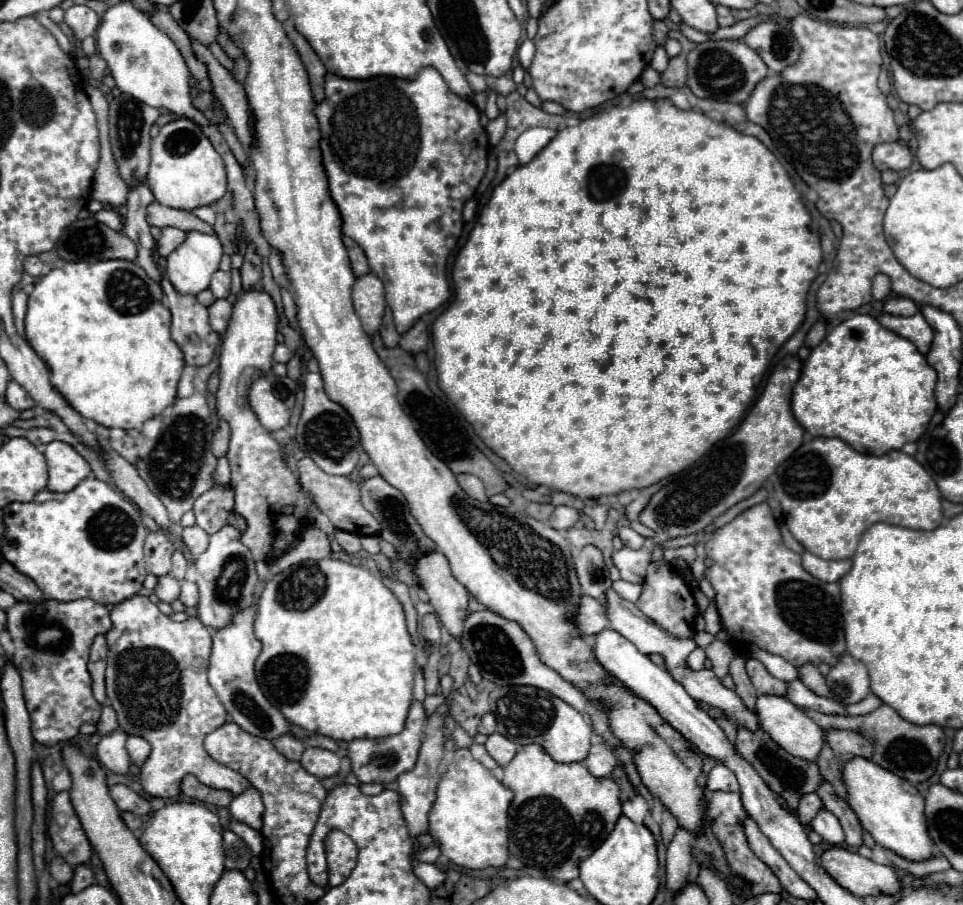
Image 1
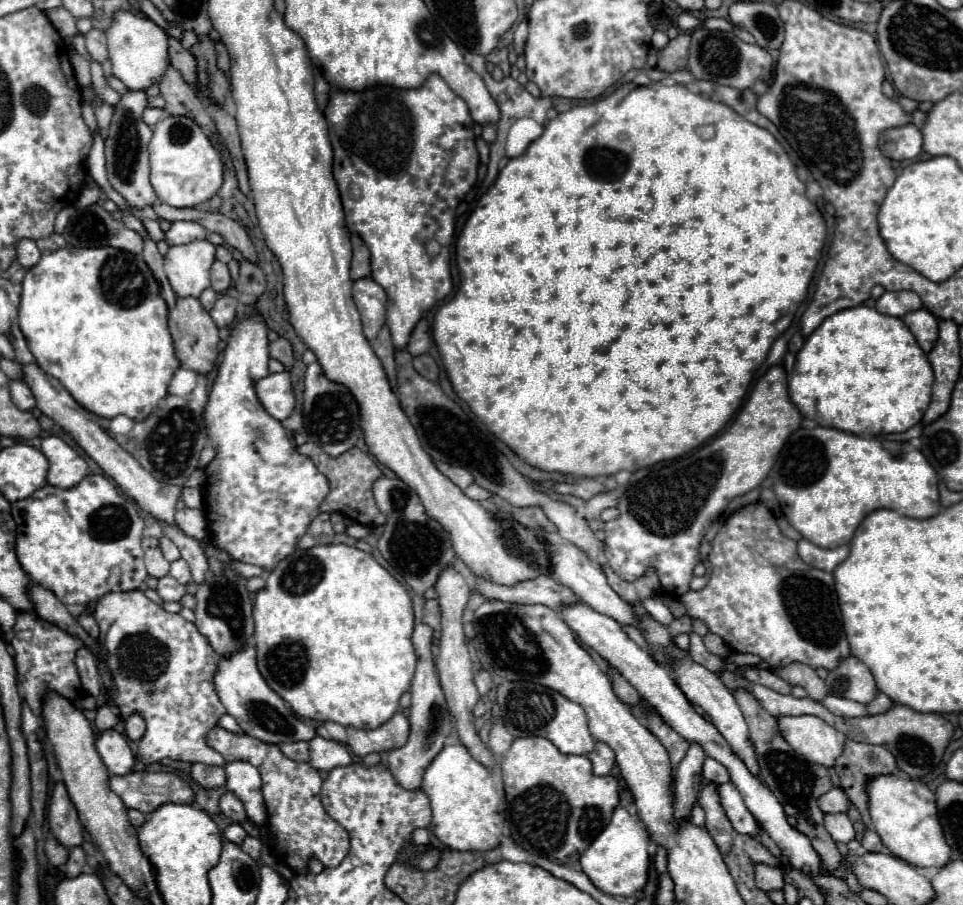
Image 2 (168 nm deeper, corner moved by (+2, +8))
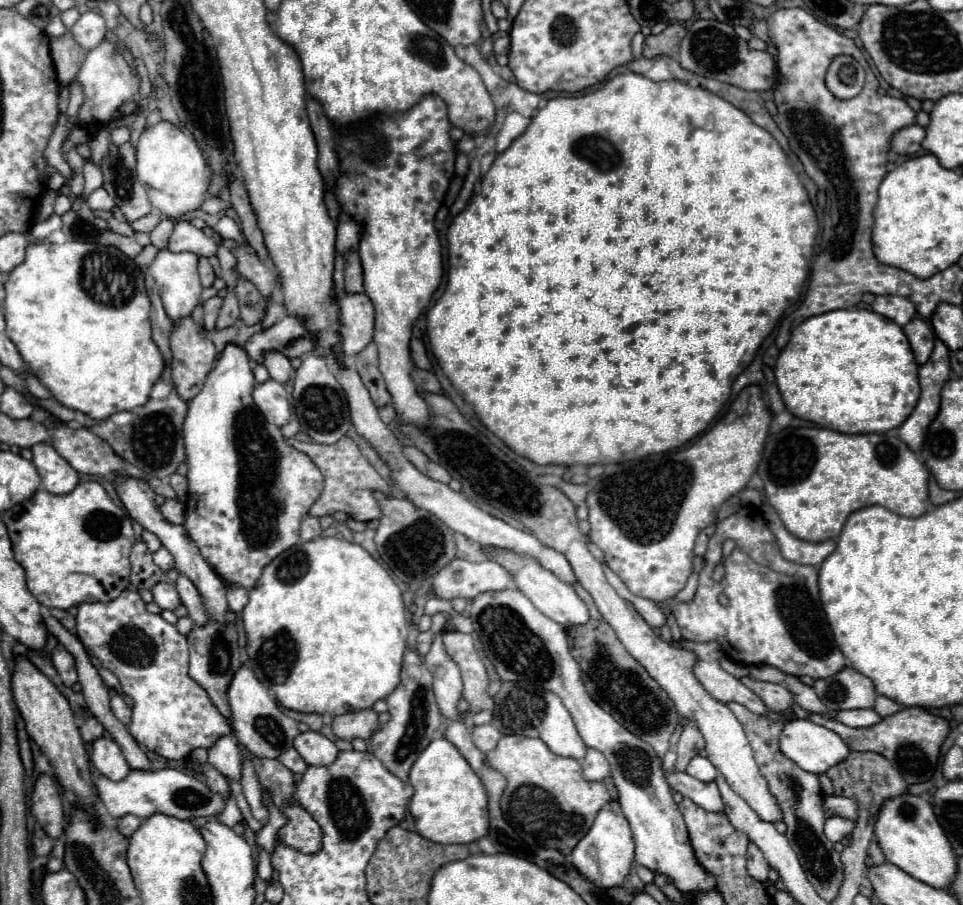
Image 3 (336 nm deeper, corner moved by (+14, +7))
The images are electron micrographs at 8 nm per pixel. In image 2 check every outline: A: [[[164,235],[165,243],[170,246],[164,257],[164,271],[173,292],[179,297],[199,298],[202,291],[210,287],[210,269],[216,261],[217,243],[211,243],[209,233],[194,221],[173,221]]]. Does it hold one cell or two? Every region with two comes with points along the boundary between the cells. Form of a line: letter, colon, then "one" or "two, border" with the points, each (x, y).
A: two, border (209, 237), (195, 238), (189, 242), (170, 246)

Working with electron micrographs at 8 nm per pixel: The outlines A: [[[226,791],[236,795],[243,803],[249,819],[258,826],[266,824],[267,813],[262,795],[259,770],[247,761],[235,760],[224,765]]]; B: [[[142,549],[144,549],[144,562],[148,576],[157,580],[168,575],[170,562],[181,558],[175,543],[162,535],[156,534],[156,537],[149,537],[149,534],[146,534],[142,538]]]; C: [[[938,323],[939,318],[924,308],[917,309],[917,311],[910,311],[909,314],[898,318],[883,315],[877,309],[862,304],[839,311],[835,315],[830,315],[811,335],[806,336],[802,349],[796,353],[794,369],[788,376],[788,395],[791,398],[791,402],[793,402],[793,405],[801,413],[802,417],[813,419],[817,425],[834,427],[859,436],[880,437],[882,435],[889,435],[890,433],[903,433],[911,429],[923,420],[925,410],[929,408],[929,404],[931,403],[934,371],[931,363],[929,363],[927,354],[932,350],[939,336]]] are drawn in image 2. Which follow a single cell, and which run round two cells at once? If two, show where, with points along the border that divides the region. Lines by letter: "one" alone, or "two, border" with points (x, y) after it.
A: one
B: two, border (159, 535), (160, 551), (169, 562)
C: two, border (900, 318), (913, 336), (926, 354)

